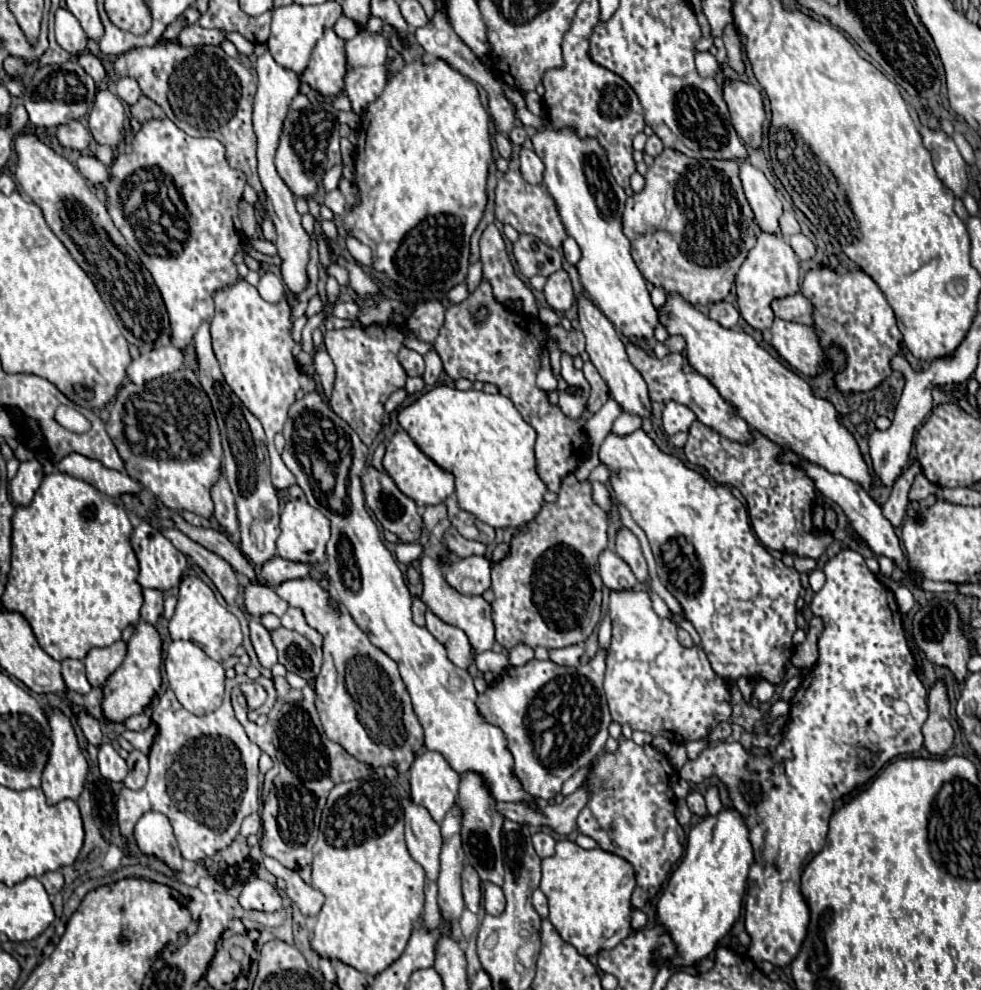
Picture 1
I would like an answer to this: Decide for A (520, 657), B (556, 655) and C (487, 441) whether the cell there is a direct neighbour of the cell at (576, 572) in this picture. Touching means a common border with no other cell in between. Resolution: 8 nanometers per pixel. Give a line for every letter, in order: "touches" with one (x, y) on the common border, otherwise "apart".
A: touches (518, 644)
B: touches (566, 646)
C: touches (534, 518)

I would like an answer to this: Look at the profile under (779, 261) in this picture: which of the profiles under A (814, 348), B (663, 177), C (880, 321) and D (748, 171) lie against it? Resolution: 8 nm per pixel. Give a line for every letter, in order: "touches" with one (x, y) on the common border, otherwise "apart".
A: touches (770, 326)
B: touches (745, 257)
C: touches (800, 282)
D: touches (769, 232)

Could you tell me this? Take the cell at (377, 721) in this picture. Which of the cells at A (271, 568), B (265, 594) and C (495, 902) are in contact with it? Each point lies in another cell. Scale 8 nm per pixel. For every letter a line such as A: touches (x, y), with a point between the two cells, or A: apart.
A: touches (290, 579)
B: touches (279, 596)
C: apart

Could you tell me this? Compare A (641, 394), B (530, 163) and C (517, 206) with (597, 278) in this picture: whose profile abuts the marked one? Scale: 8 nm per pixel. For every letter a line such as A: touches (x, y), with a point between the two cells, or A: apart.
A: touches (602, 312)
B: touches (540, 159)
C: touches (556, 209)

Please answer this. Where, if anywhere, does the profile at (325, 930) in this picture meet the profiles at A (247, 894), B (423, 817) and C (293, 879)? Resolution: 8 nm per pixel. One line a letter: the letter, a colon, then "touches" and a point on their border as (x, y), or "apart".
A: apart
B: touches (407, 847)
C: touches (323, 901)

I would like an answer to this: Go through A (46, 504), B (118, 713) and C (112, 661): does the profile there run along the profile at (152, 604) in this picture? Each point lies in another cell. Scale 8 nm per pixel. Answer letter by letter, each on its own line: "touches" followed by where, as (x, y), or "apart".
A: touches (142, 604)
B: touches (148, 622)
C: apart

